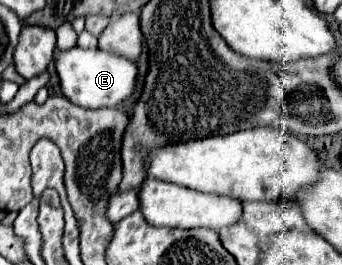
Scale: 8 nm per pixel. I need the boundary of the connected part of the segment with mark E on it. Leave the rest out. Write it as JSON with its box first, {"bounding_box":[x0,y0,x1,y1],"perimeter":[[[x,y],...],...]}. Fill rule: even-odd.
{"bounding_box":[54,48,136,108],"perimeter":[[[72,48],[72,50],[58,50],[54,52],[54,66],[56,74],[60,78],[62,94],[82,108],[104,108],[104,106],[118,106],[126,98],[132,96],[136,86],[136,64],[104,50],[84,50],[84,48]]]}

